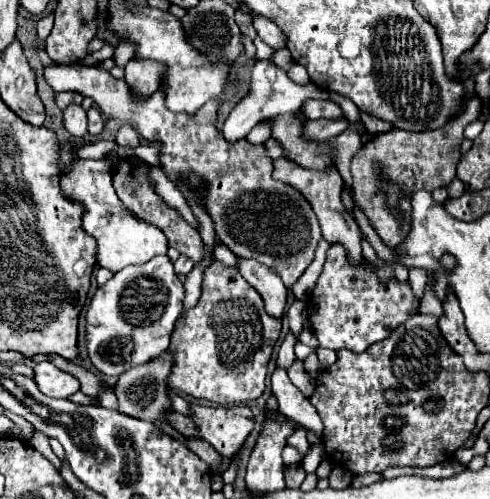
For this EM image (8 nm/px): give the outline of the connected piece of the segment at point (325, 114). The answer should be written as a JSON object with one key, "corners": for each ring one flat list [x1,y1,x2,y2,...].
{"corners":[[307,100,303,104,303,110,307,118,317,120,317,118,343,118,343,110,331,102,331,100]]}

